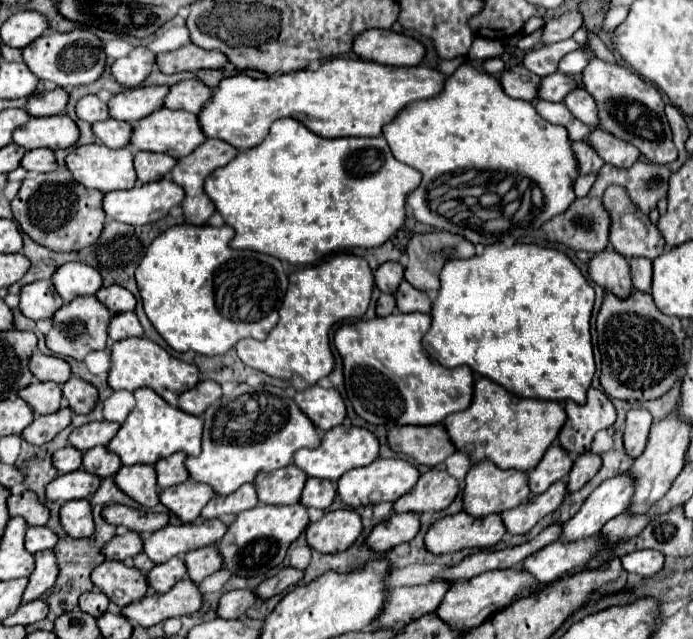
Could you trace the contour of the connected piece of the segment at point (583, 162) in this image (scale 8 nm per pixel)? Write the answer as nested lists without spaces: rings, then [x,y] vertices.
[[[583,140],[581,142],[573,142],[571,150],[573,150],[573,156],[577,160],[579,174],[593,174],[605,164],[601,158],[597,158],[597,152]]]

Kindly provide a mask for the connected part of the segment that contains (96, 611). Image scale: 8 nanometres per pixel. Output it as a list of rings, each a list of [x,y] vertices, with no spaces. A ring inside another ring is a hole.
[[[91,590],[79,596],[79,608],[91,614],[93,618],[99,618],[101,614],[105,614],[107,606],[109,606],[109,598],[101,590]]]

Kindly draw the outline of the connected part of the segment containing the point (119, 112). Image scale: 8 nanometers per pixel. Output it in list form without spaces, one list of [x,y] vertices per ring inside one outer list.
[[[139,86],[119,92],[107,102],[109,116],[135,124],[137,120],[141,120],[141,116],[149,116],[155,110],[163,108],[163,98],[167,96],[167,92],[169,86]]]

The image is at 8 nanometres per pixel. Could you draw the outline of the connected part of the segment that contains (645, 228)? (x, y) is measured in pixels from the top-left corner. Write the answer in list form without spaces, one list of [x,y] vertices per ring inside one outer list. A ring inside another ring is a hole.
[[[609,186],[603,194],[603,208],[607,208],[609,218],[611,218],[611,234],[609,234],[609,242],[611,246],[625,258],[635,258],[635,256],[645,256],[649,260],[657,258],[663,248],[663,236],[657,230],[657,226],[649,220],[649,216],[645,216],[643,212],[639,212],[635,208],[635,204],[629,200],[629,194],[625,192],[625,188],[621,186]]]

